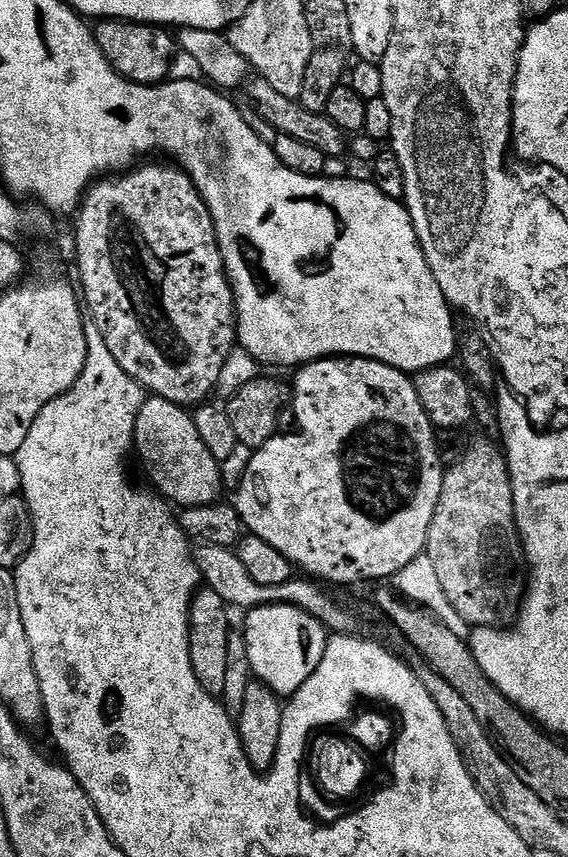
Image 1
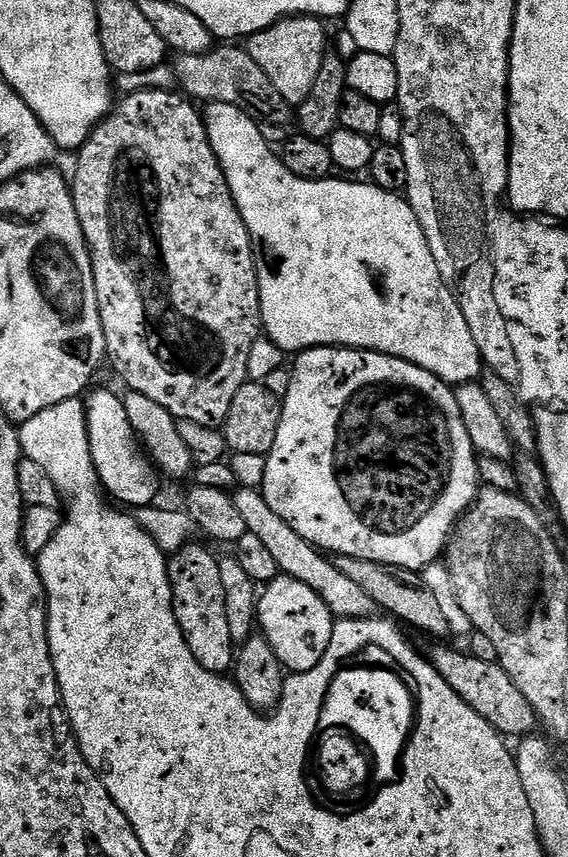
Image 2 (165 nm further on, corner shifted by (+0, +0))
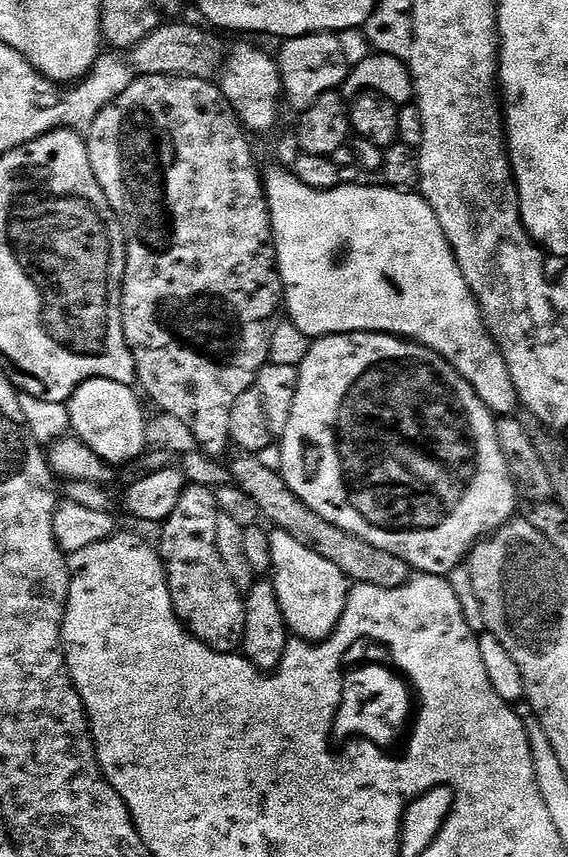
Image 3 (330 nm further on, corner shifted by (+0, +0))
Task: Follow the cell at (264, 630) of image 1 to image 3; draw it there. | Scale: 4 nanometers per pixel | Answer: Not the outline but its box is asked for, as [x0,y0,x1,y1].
[268,530,350,642]

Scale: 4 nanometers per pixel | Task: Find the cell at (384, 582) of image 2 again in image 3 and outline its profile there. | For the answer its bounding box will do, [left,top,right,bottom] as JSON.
[230,454,410,588]

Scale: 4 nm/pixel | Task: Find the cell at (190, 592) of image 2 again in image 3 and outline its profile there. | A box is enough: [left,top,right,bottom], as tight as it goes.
[158,486,246,652]

